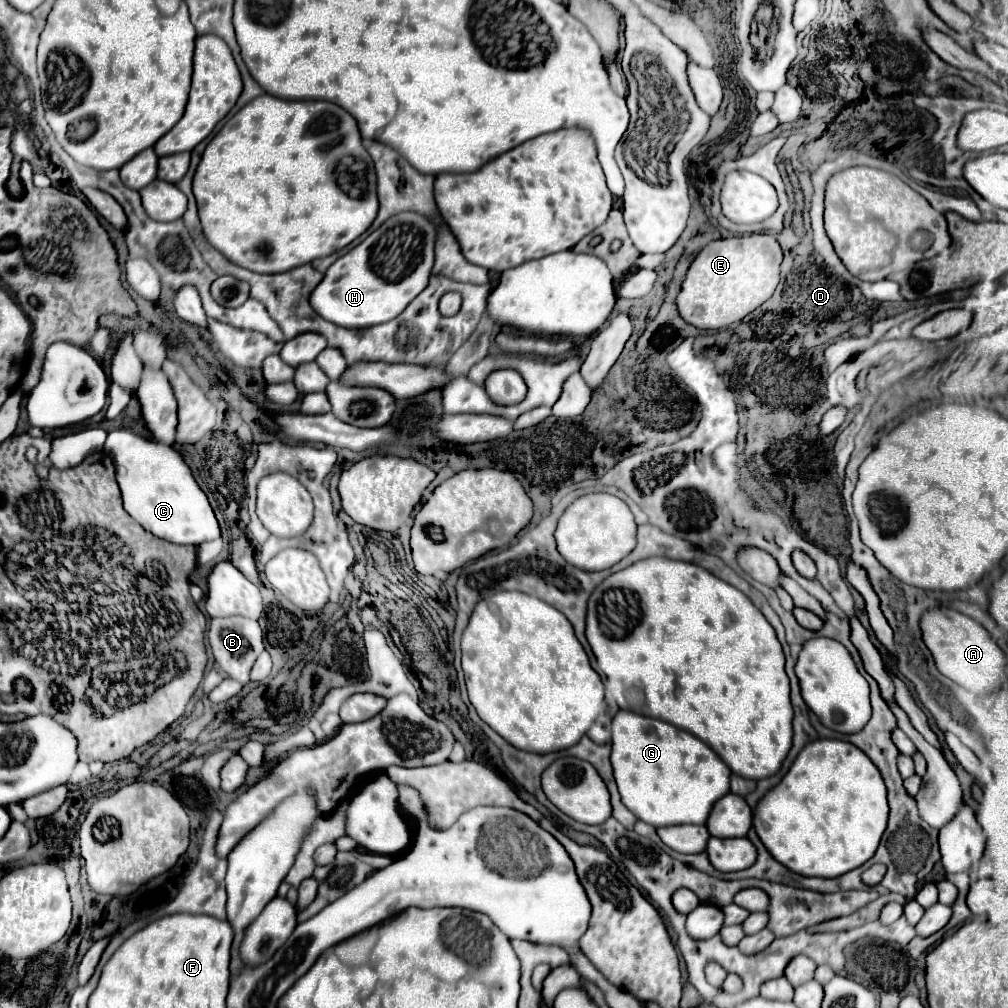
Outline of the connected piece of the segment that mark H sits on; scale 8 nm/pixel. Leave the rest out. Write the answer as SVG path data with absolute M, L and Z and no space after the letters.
M414 212L396 214L326 270L310 302L322 318L344 328L384 324L396 318L428 286L434 246L436 224L430 218Z

